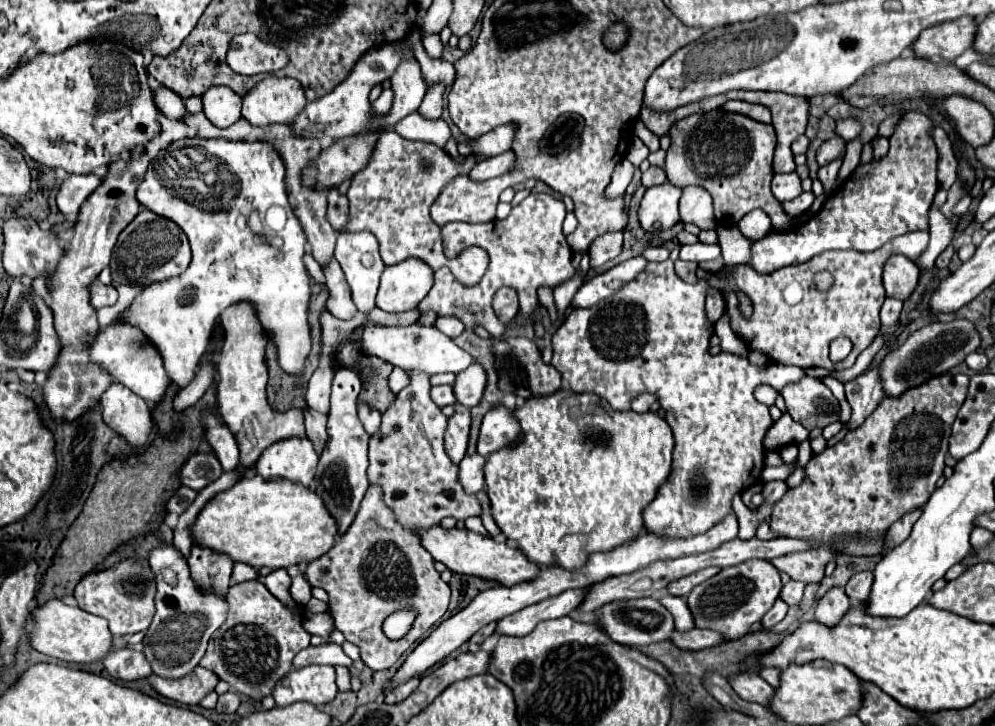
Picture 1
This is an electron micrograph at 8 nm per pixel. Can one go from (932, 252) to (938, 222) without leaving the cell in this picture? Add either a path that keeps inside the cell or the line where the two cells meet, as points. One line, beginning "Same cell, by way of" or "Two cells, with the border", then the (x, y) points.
Same cell, by way of (940, 237)

